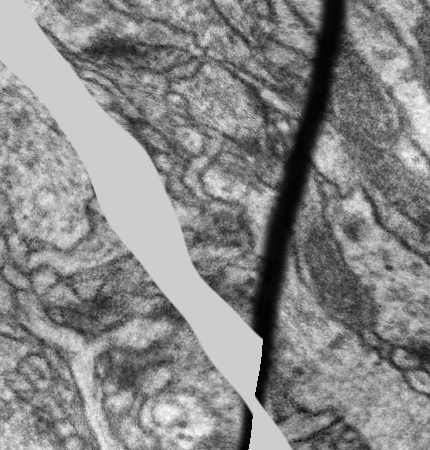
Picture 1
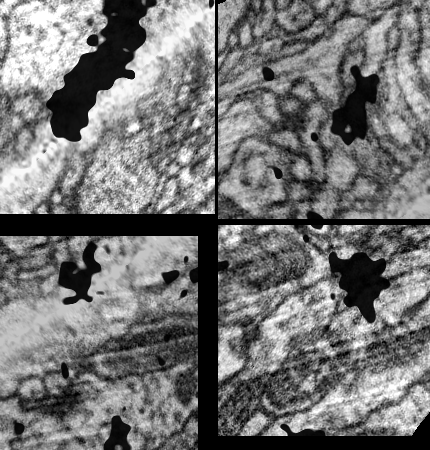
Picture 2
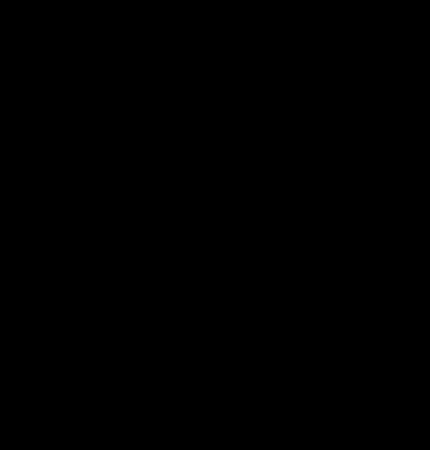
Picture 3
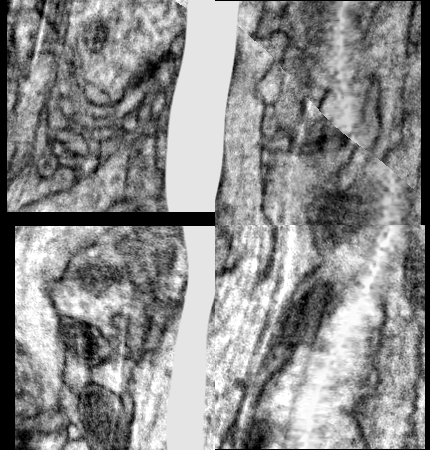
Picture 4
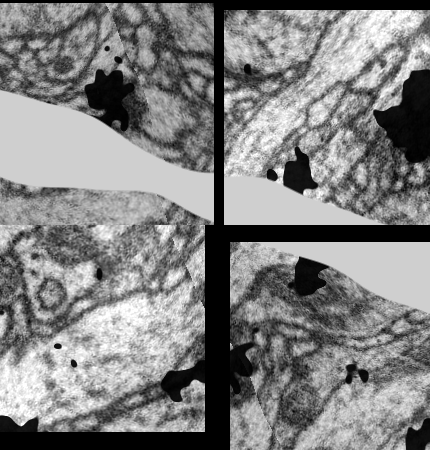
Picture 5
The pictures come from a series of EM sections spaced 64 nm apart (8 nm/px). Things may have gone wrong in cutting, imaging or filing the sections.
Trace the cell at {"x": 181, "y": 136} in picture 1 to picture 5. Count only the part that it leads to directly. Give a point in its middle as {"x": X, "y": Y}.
{"x": 319, "y": 113}

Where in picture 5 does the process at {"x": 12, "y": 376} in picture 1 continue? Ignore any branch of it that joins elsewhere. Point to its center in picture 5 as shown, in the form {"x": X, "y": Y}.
{"x": 46, "y": 56}

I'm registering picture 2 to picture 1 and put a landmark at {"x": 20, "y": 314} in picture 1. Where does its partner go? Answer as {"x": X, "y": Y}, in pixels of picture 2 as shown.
{"x": 360, "y": 9}

